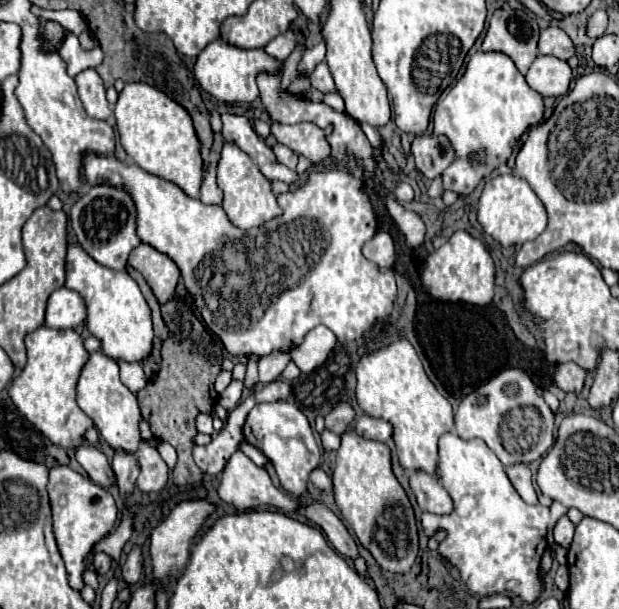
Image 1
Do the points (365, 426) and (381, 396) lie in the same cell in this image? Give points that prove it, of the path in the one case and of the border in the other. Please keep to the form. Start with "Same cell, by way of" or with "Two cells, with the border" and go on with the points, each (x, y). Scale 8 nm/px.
Two cells, with the border (364, 414), (370, 415), (370, 417), (383, 419), (384, 421), (390, 423), (390, 425), (393, 427), (393, 435), (391, 437)

